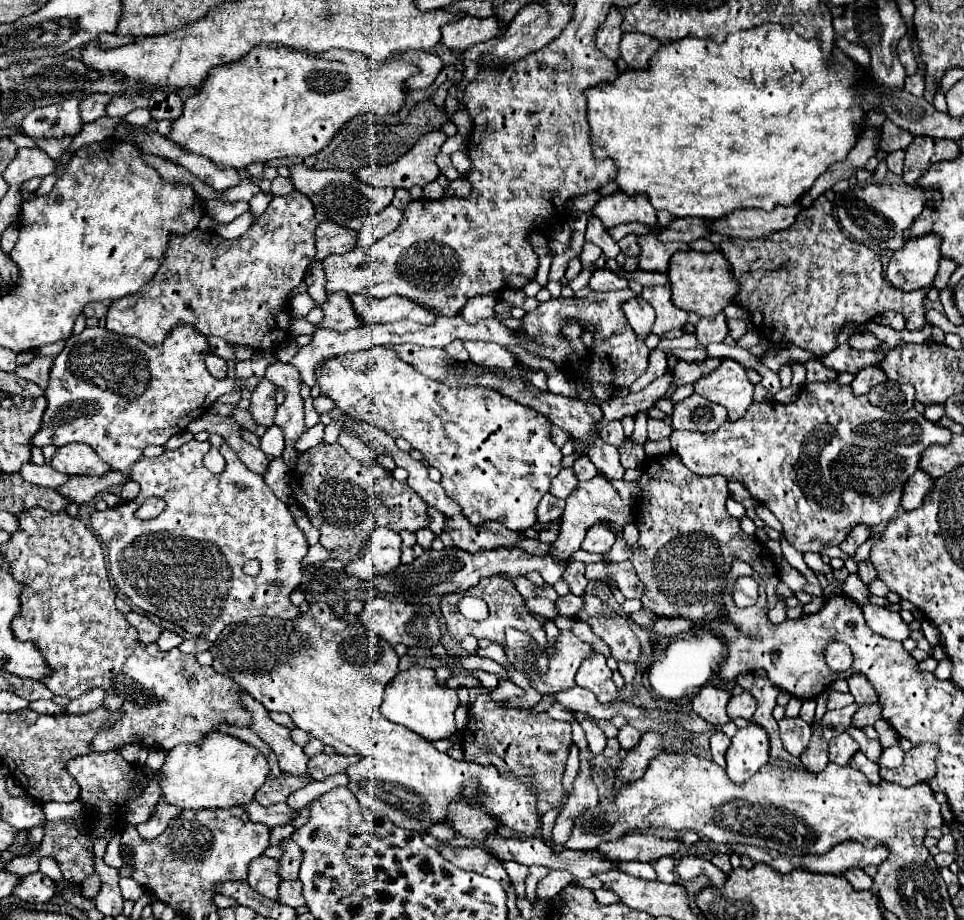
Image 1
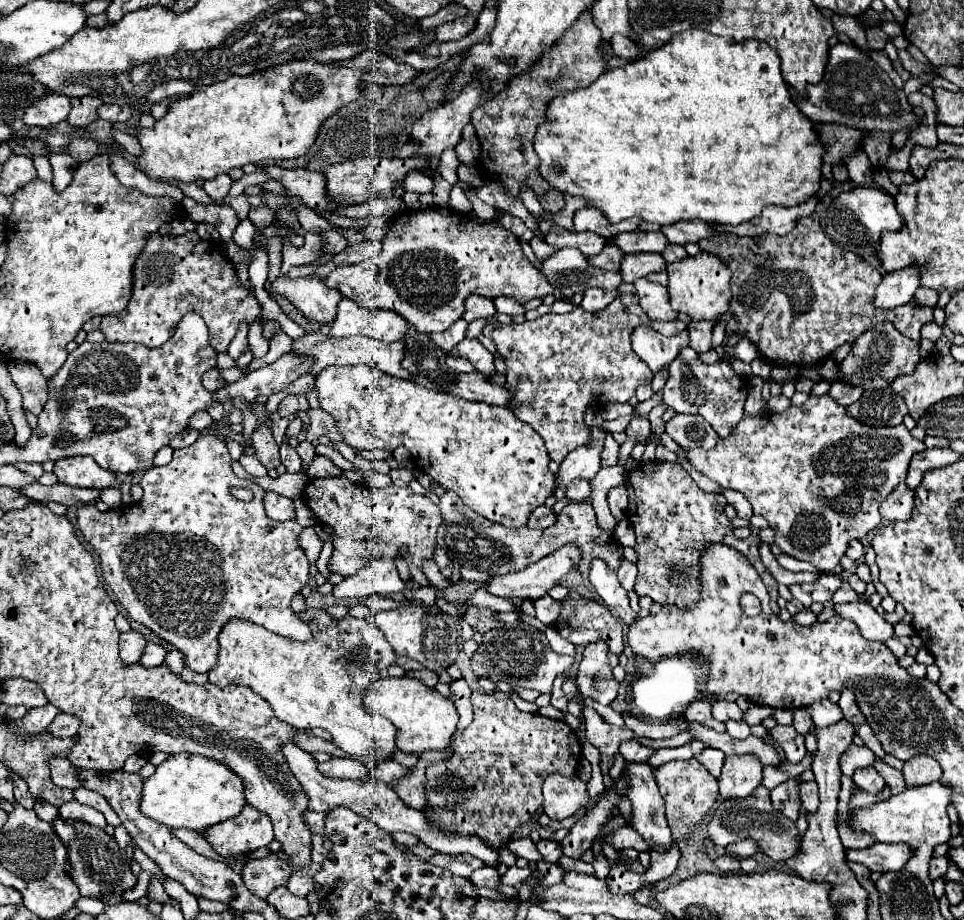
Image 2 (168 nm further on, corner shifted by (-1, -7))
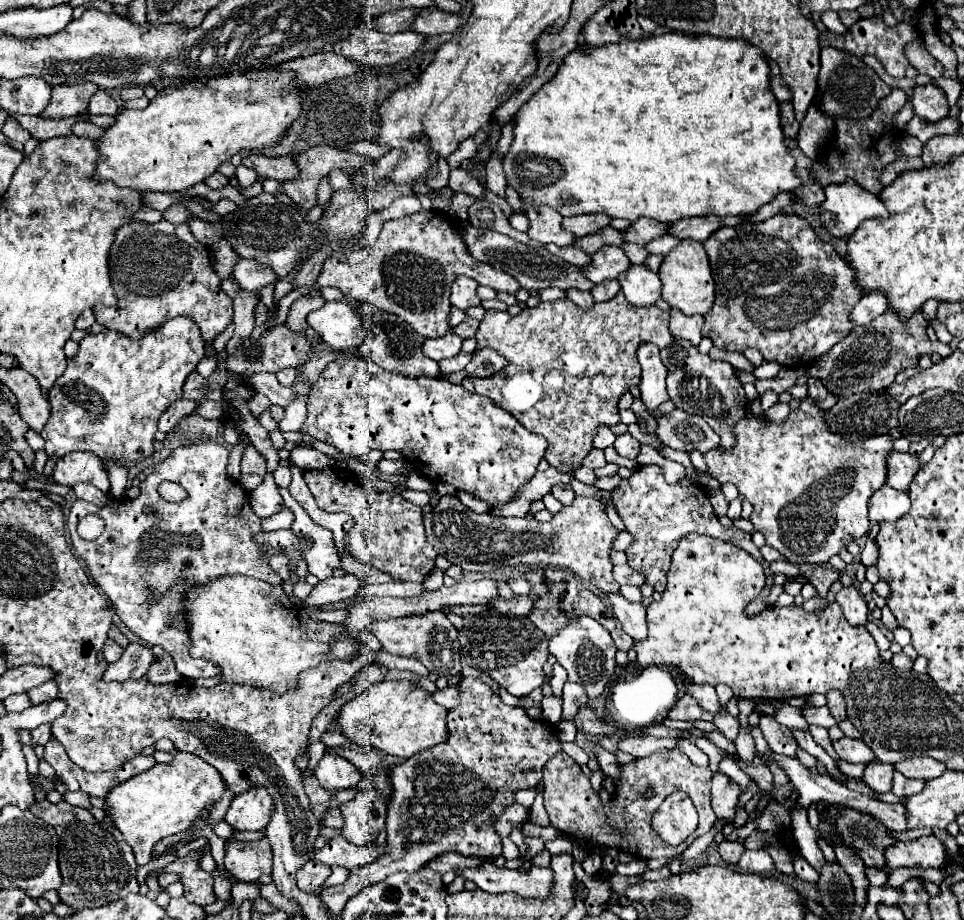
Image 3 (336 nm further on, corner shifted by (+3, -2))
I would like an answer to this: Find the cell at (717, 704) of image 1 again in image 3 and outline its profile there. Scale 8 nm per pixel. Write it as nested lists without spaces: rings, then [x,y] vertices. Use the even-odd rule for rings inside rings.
[[[684,694],[684,696],[676,702],[676,706],[674,706],[672,712],[668,714],[668,718],[672,718],[672,720],[698,720],[698,718],[702,718],[702,720],[712,720],[712,716],[710,716],[708,712],[704,712],[690,694]]]

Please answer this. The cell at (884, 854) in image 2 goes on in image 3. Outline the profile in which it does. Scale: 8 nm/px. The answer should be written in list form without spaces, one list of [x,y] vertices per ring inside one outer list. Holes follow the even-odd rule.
[[[922,836],[912,842],[896,842],[884,850],[886,870],[906,868],[942,868],[948,864],[944,846],[934,836]]]

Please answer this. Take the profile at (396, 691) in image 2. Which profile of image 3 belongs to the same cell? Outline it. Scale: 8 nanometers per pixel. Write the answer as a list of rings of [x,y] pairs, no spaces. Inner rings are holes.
[[[382,680],[372,684],[368,690],[364,690],[362,694],[358,694],[356,698],[352,698],[350,702],[346,702],[340,710],[338,716],[338,724],[342,726],[342,734],[346,734],[352,742],[378,750],[382,754],[390,754],[390,756],[398,756],[398,758],[410,758],[426,748],[432,748],[440,742],[444,742],[448,738],[448,730],[446,730],[446,708],[438,706],[432,698],[430,692],[422,690],[416,682],[410,680]]]

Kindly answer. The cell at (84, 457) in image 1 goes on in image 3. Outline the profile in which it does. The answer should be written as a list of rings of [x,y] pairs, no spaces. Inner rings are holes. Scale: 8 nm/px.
[[[72,452],[68,456],[58,458],[52,478],[58,484],[66,484],[66,486],[88,482],[100,488],[102,492],[108,490],[108,470],[100,462],[100,458],[92,452]]]

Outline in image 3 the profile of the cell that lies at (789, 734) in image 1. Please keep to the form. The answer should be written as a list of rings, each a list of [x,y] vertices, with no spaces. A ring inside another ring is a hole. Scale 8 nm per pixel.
[[[762,716],[760,718],[760,730],[762,730],[770,750],[774,750],[776,754],[784,754],[784,756],[796,756],[798,744],[796,744],[796,740],[792,736],[792,730],[780,726],[770,716]]]

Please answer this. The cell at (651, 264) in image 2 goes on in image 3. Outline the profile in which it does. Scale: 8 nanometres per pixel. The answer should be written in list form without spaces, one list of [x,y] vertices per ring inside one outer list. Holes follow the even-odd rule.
[[[602,248],[602,252],[596,252],[592,256],[592,264],[584,266],[588,270],[588,278],[596,284],[604,280],[616,280],[620,274],[624,274],[632,262],[628,260],[626,252],[622,248]]]

